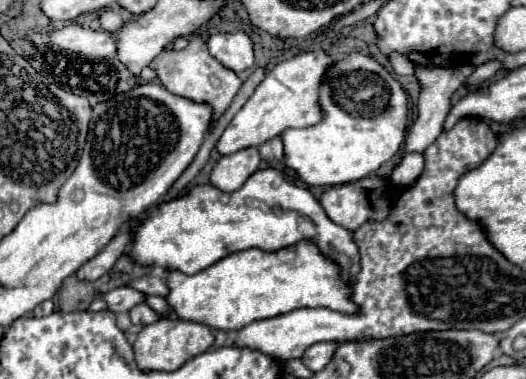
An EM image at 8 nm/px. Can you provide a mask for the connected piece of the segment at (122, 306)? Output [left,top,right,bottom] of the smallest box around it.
[100,286,144,314]

